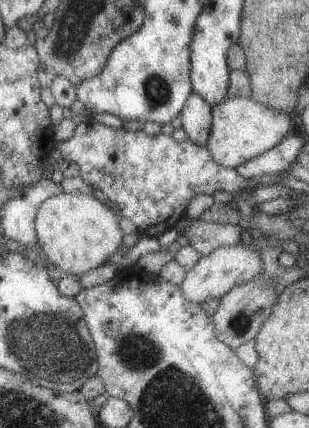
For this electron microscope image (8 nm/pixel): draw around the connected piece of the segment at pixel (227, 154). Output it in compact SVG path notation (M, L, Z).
M228 97L212 107L211 137L206 146L219 165L236 168L281 143L291 130L291 118L287 113L252 98Z

